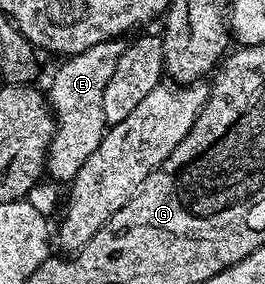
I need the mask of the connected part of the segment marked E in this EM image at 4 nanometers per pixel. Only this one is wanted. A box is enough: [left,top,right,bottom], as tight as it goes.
[45,40,124,183]

